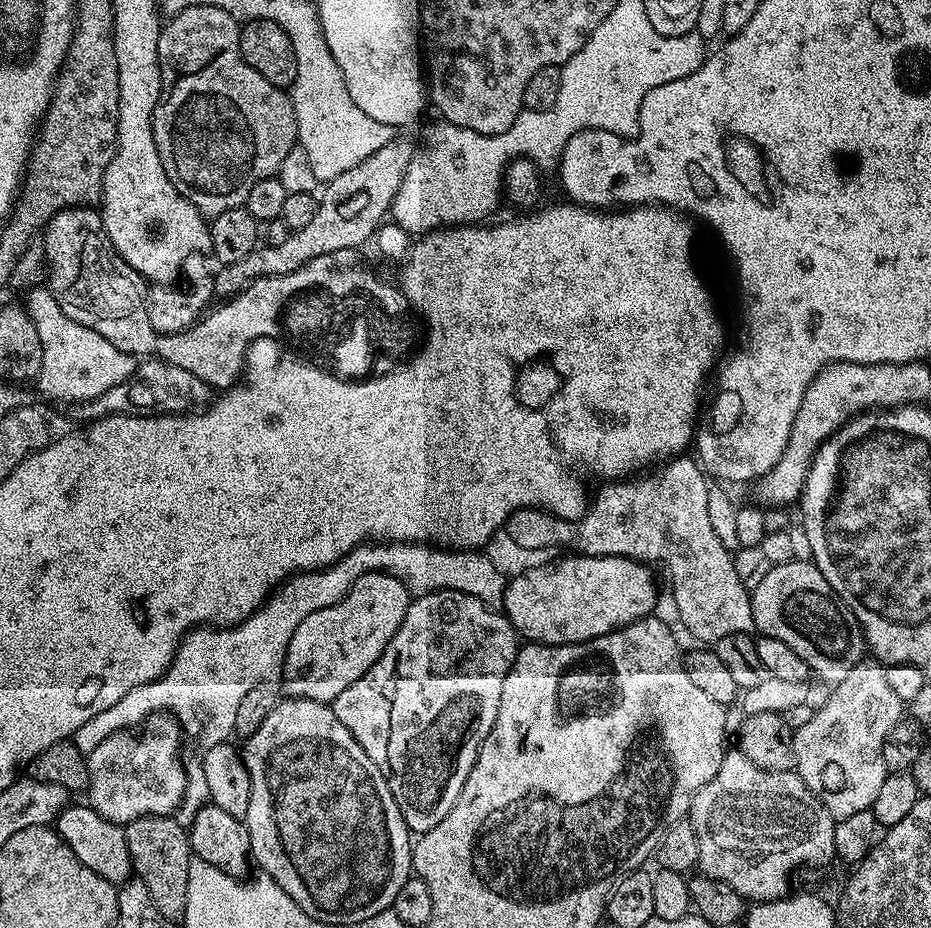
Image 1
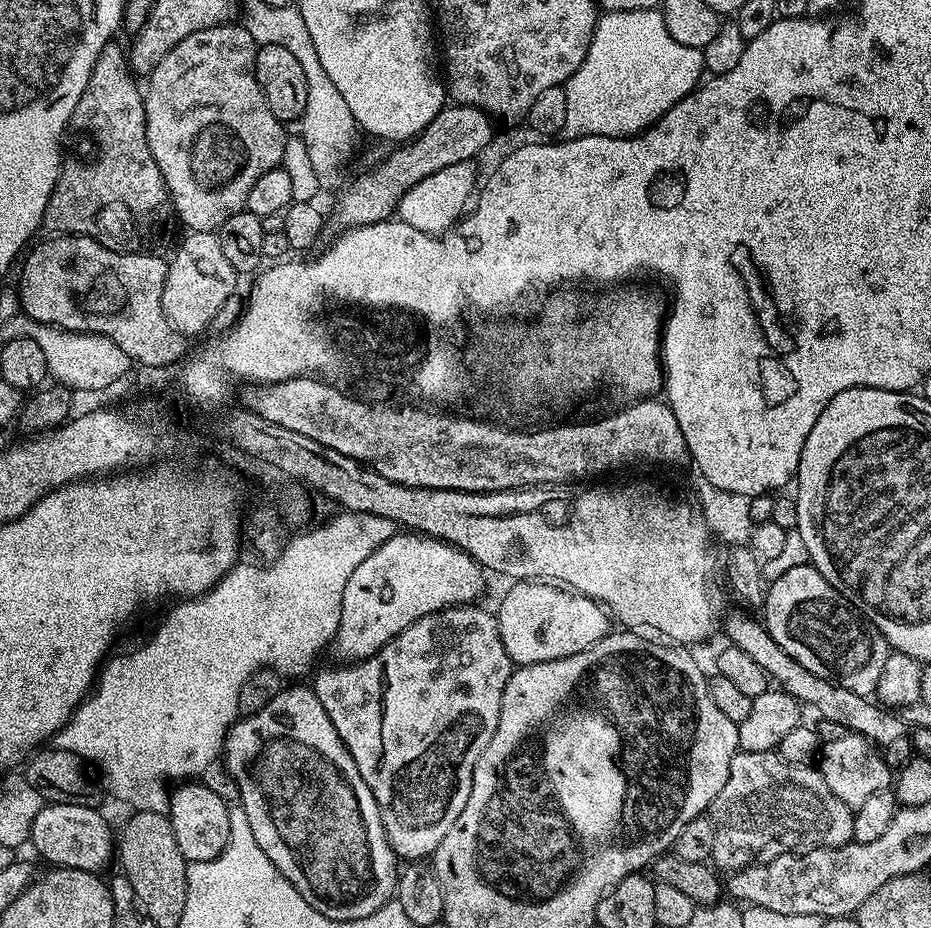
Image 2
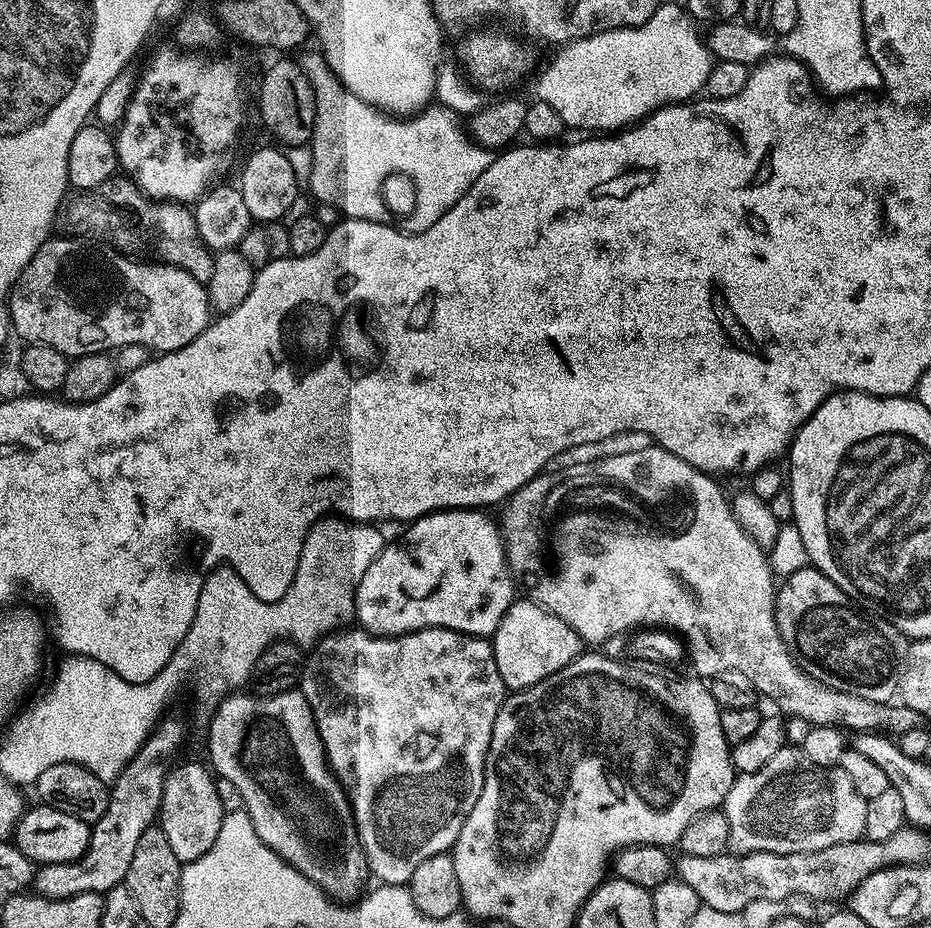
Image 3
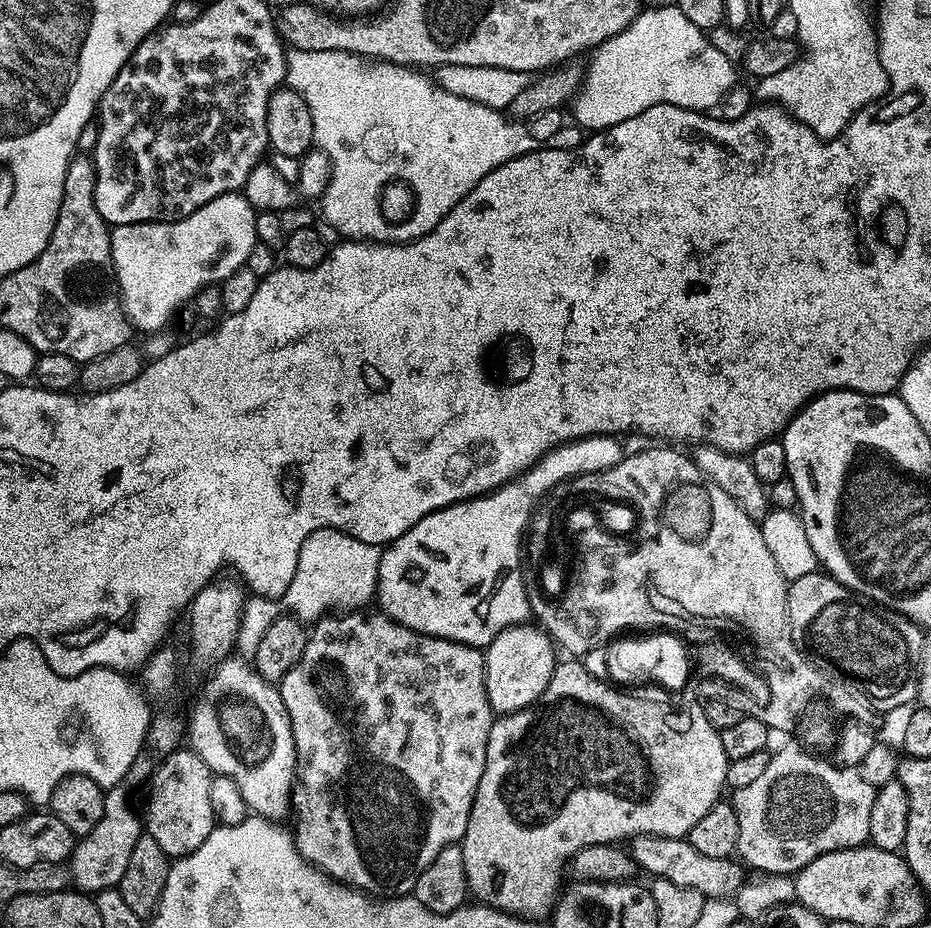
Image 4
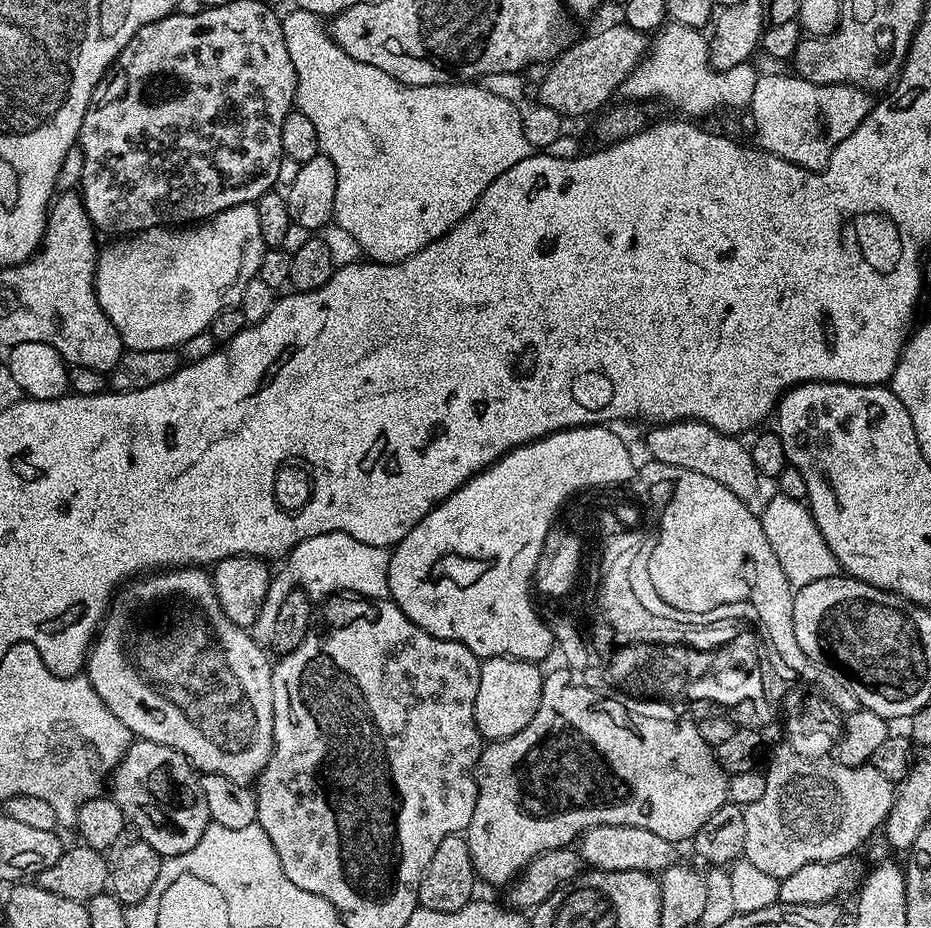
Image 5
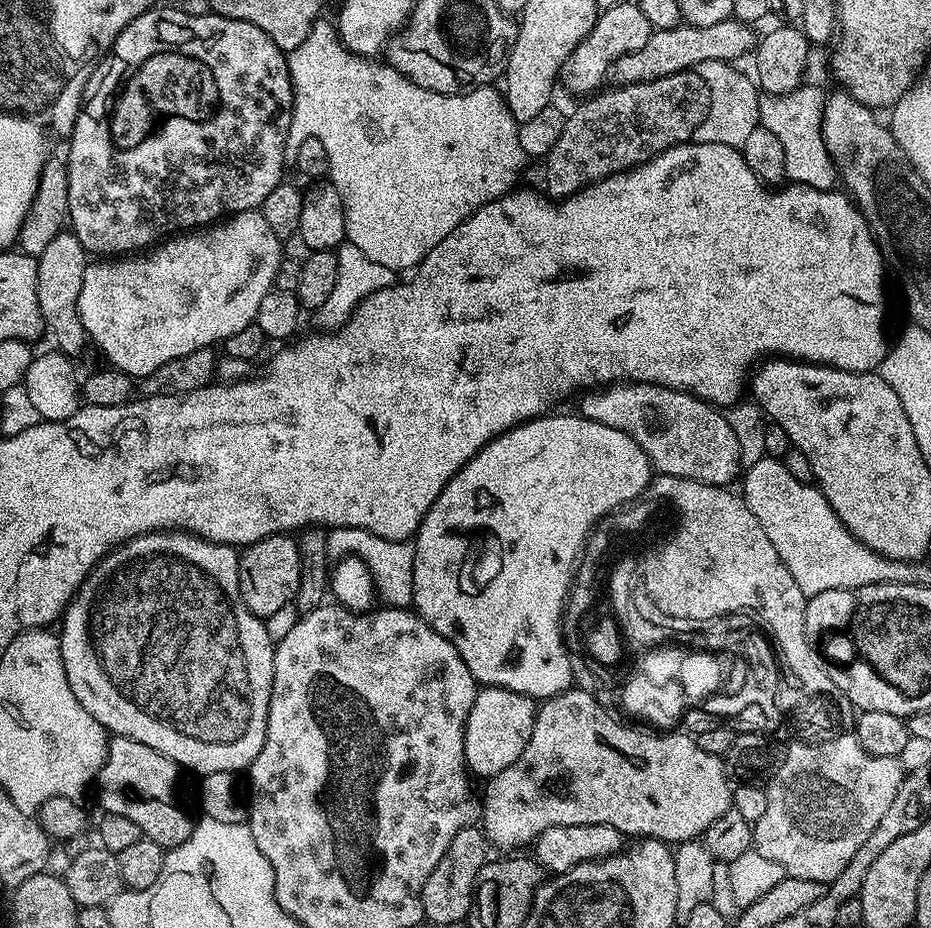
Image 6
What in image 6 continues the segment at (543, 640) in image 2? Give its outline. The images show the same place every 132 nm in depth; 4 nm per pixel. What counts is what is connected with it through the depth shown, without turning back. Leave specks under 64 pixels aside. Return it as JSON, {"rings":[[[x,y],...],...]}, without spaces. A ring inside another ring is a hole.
{"rings":[[[481,687],[464,731],[464,757],[469,773],[476,778],[491,778],[506,770],[506,766],[518,762],[522,750],[526,750],[526,742],[530,742],[537,711],[537,701],[526,694],[505,688]]]}

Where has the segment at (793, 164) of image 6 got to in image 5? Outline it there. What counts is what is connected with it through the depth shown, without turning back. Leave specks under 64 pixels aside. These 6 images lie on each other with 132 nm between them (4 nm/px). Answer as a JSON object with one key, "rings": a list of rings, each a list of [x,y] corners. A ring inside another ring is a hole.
{"rings":[[[786,74],[757,77],[748,107],[758,132],[757,145],[800,168],[820,171],[828,164],[833,150],[863,122],[873,99],[852,84],[811,83]]]}

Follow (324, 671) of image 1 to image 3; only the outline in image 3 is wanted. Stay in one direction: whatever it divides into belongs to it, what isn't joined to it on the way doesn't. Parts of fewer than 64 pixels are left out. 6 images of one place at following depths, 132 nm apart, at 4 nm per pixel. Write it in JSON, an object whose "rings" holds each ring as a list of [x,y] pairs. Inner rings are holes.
{"rings":[[[458,508],[429,512],[413,520],[400,540],[377,551],[374,562],[362,574],[356,587],[354,620],[371,636],[404,636],[419,628],[449,628],[471,636],[491,637],[512,604],[514,577],[509,572],[501,529],[483,511]]]}

